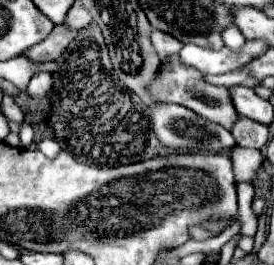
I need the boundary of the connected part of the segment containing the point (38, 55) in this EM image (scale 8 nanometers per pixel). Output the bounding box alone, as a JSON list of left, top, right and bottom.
[21,25,77,63]

